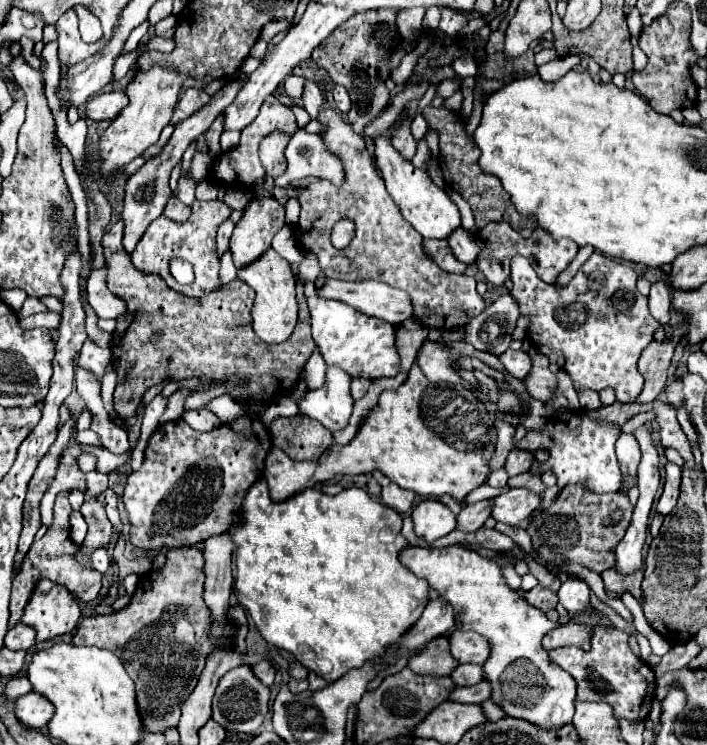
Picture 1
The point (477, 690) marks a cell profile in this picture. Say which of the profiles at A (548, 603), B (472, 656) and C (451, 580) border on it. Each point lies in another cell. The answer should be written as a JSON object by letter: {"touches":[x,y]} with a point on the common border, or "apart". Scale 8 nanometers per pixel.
{"A":"apart","B":"apart","C":{"touches":[490,686]}}

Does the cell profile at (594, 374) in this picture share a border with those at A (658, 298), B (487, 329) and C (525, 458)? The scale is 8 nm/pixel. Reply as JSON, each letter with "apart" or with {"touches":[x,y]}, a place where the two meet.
{"A":{"touches":[651,314]},"B":{"touches":[514,302]},"C":"apart"}

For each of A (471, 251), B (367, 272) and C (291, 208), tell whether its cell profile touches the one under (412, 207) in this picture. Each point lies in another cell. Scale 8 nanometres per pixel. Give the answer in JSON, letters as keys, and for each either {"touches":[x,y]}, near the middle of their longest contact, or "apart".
{"A":{"touches":[453,232]},"B":{"touches":[400,209]},"C":"apart"}

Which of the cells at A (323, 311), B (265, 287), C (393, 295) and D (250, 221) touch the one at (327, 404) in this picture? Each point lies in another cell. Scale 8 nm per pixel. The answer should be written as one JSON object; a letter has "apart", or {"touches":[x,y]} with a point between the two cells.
{"A":{"touches":[342,369]},"B":"apart","C":"apart","D":"apart"}

